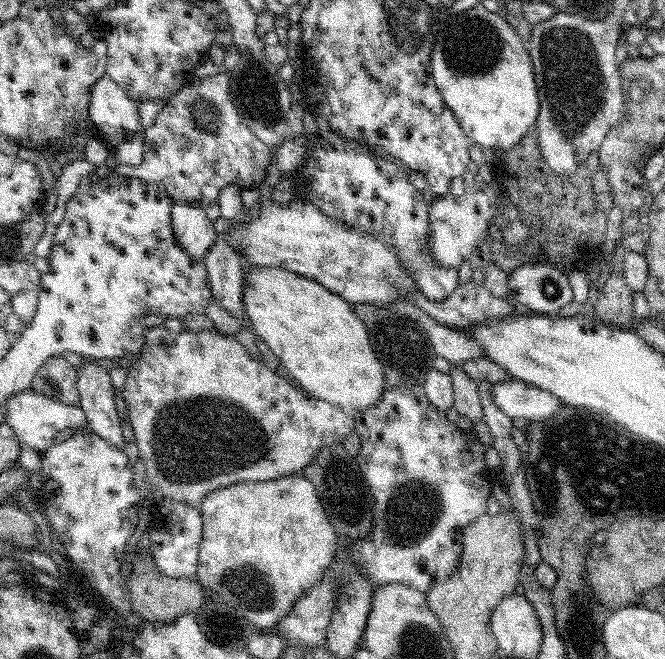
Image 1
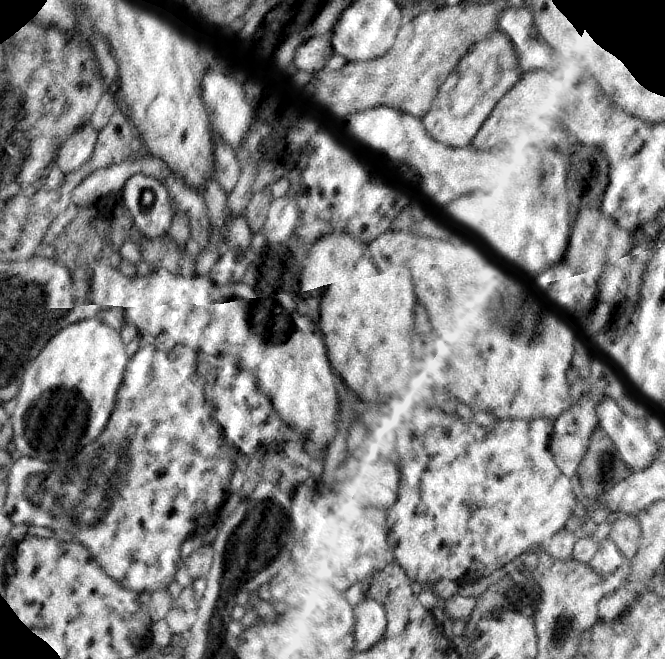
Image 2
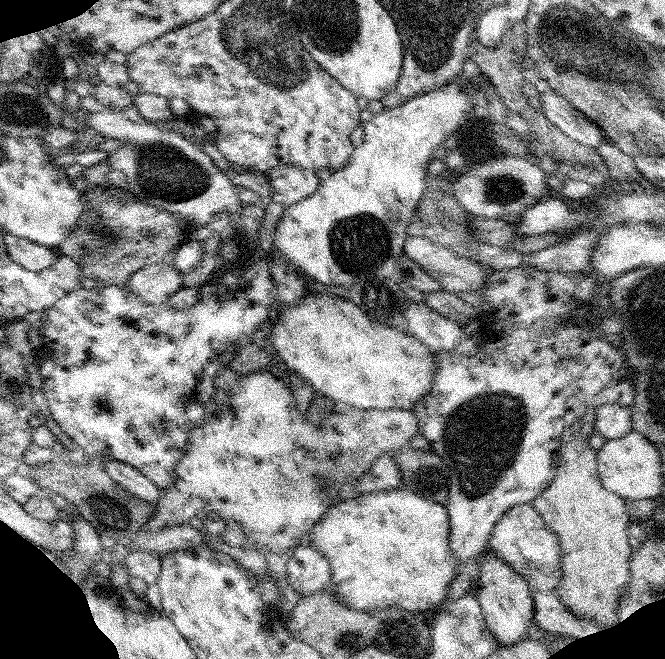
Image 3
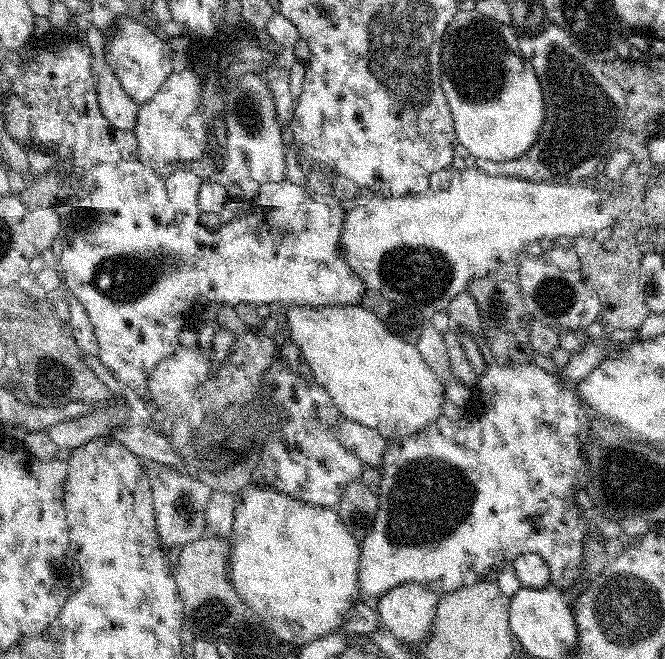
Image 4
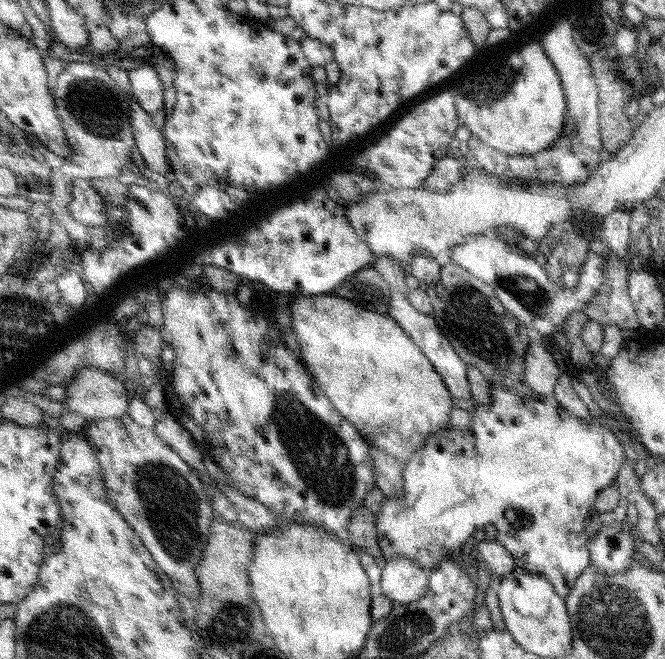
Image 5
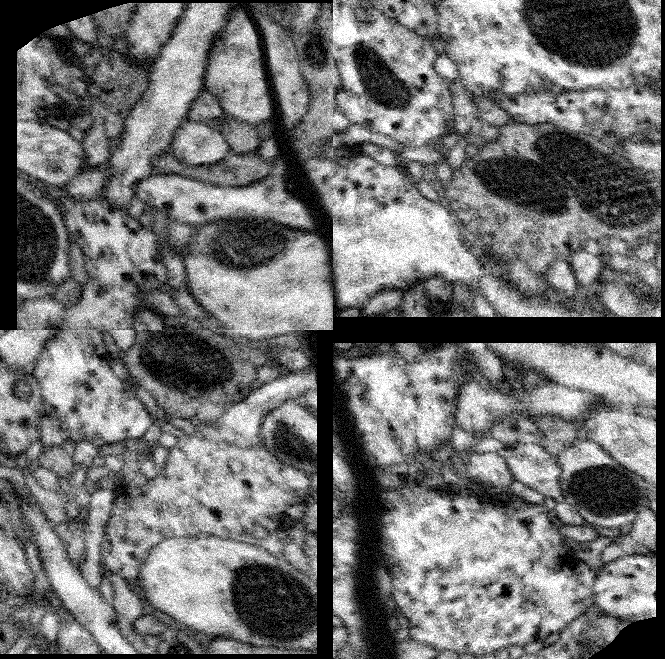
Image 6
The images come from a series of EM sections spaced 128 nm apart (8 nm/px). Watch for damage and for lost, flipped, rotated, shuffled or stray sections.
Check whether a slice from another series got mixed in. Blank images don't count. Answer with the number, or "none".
none

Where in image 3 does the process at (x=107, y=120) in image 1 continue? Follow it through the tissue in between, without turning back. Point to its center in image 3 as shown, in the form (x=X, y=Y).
(x=35, y=258)

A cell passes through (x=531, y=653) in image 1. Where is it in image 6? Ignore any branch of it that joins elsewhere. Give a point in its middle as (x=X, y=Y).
(x=48, y=153)

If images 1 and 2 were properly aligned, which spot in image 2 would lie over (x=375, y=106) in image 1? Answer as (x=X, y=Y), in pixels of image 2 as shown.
(x=174, y=452)

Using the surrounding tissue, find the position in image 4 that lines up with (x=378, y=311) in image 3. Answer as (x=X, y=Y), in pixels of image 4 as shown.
(x=401, y=335)

